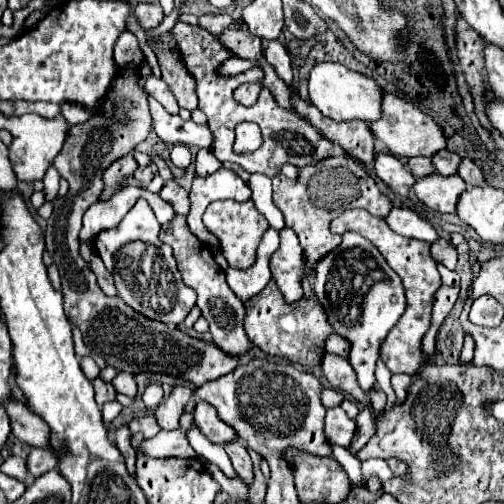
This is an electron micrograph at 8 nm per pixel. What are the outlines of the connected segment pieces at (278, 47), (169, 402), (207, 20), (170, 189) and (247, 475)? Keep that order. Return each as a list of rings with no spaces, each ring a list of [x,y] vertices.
[[[271,40],[263,48],[263,56],[277,70],[279,78],[283,78],[291,86],[291,80],[293,80],[293,74],[291,74],[291,58],[289,58],[285,46],[279,40]]]
[[[175,386],[173,392],[169,394],[169,398],[165,398],[157,406],[155,416],[157,416],[157,422],[159,422],[159,426],[163,430],[175,430],[175,428],[179,428],[179,416],[183,414],[183,408],[189,402],[191,394],[193,394],[191,388]]]
[[[221,12],[221,14],[205,14],[205,16],[199,16],[199,26],[203,26],[203,28],[207,28],[209,32],[213,32],[213,34],[221,34],[231,22],[235,22],[233,18],[231,18],[231,14],[227,14],[227,12]]]
[[[173,180],[165,182],[165,186],[161,188],[159,196],[161,196],[161,200],[165,200],[167,204],[171,204],[177,214],[187,216],[187,212],[189,212],[189,198],[187,198],[187,192],[185,192],[179,184],[175,184]]]
[[[233,440],[231,444],[225,444],[225,452],[229,454],[231,462],[233,462],[233,468],[235,468],[235,474],[247,484],[251,486],[255,476],[253,476],[253,462],[249,458],[249,452],[247,448],[239,442],[239,440]]]

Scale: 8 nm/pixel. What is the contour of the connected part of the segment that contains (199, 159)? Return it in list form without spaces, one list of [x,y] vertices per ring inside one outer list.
[[[201,148],[197,152],[195,164],[197,164],[197,174],[201,174],[201,176],[211,174],[211,172],[215,172],[215,168],[221,166],[221,162],[215,158],[215,154],[209,148]]]

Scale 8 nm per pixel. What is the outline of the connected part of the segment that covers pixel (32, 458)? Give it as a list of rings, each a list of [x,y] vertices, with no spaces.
[[[31,448],[31,454],[27,458],[27,468],[29,468],[29,474],[33,478],[53,470],[57,466],[57,460],[55,456],[51,456],[51,450],[45,450],[45,448]]]

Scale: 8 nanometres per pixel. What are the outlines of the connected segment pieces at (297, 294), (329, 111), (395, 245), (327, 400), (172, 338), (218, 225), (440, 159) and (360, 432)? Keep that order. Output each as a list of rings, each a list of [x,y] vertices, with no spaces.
[[[291,228],[281,230],[281,246],[271,256],[271,272],[277,280],[279,290],[289,302],[301,299],[303,288],[302,275],[308,274],[315,277],[315,272],[303,262],[303,249],[299,246],[299,238]]]
[[[333,62],[315,64],[309,76],[309,98],[321,110],[323,116],[335,122],[345,122],[355,118],[375,122],[381,118],[381,100],[383,100],[381,86],[373,78],[349,70],[343,64],[333,64]]]
[[[355,208],[355,210],[345,210],[341,216],[337,216],[330,224],[330,230],[334,234],[343,235],[346,231],[361,232],[367,240],[373,244],[379,244],[379,252],[383,252],[387,264],[399,274],[403,280],[405,296],[407,296],[407,310],[401,316],[401,320],[391,328],[387,338],[383,340],[379,354],[381,360],[387,364],[387,368],[397,374],[415,374],[423,364],[425,364],[425,354],[421,348],[421,340],[427,334],[431,326],[431,308],[433,308],[433,294],[441,286],[441,276],[437,272],[437,262],[429,256],[429,244],[423,240],[413,240],[405,238],[401,234],[395,234],[389,224],[383,218],[371,216],[367,210]]]
[[[325,388],[323,394],[321,394],[321,400],[323,400],[323,406],[325,408],[333,408],[333,406],[339,406],[343,402],[343,392],[335,390],[335,388]]]
[[[135,68],[121,70],[111,82],[109,94],[111,100],[137,100],[135,110],[127,116],[127,122],[111,122],[103,116],[91,116],[83,124],[75,124],[69,130],[63,150],[55,158],[53,166],[59,174],[69,182],[69,192],[55,200],[53,214],[47,220],[45,230],[45,250],[51,254],[53,262],[61,274],[61,292],[65,300],[65,314],[69,322],[79,326],[83,332],[83,340],[87,348],[95,354],[103,356],[109,366],[115,366],[123,372],[139,374],[139,372],[167,372],[195,386],[203,386],[215,378],[221,378],[233,372],[239,364],[239,358],[227,356],[213,342],[203,342],[183,334],[177,328],[169,328],[157,320],[147,320],[123,300],[109,298],[99,288],[95,274],[89,264],[79,256],[79,230],[81,218],[85,210],[99,200],[103,194],[103,170],[111,166],[111,162],[129,154],[139,142],[143,142],[151,130],[151,114],[147,104],[147,92],[137,86]]]
[[[235,200],[211,202],[203,214],[203,222],[205,222],[207,230],[219,240],[221,252],[227,258],[231,268],[251,268],[255,264],[257,246],[259,246],[263,234],[267,232],[269,224],[267,224],[265,216],[259,214],[257,208],[253,206],[253,200],[247,200],[247,202],[235,202]]]
[[[441,150],[441,152],[433,158],[433,164],[435,164],[437,172],[443,174],[443,176],[455,174],[457,168],[459,168],[459,162],[461,162],[461,156],[457,156],[455,152],[449,152],[449,150]]]
[[[363,408],[357,416],[357,432],[355,432],[355,438],[353,438],[353,444],[349,448],[351,454],[359,452],[367,442],[369,438],[375,434],[375,422],[373,422],[373,416],[367,408]]]

